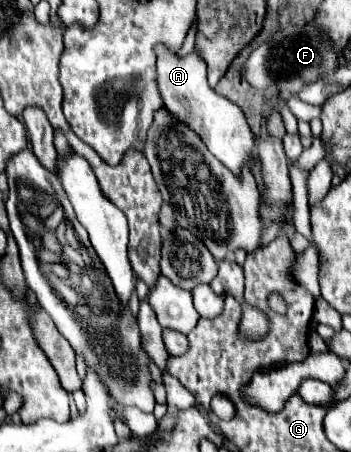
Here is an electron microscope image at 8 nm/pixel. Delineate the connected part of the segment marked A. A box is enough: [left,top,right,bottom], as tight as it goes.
[157,44,253,174]

